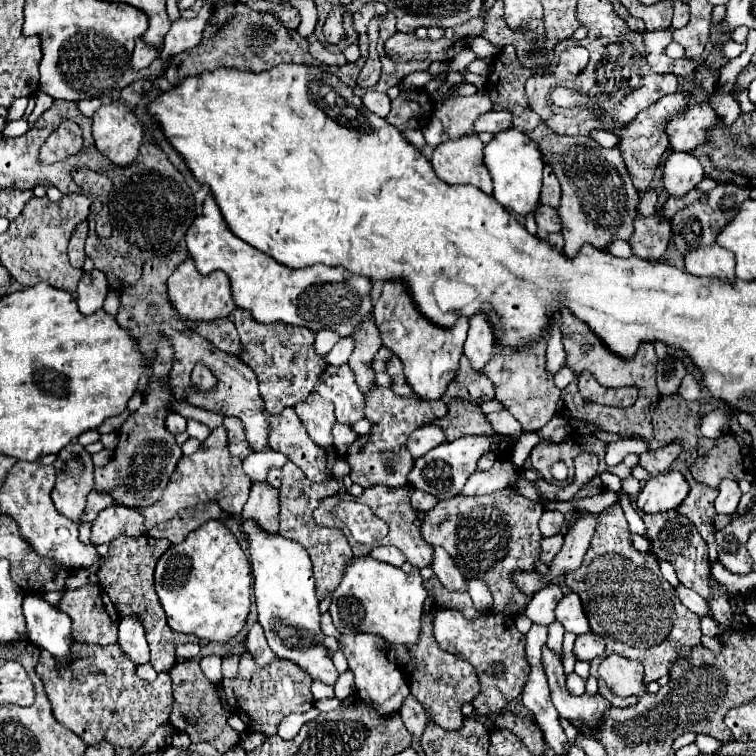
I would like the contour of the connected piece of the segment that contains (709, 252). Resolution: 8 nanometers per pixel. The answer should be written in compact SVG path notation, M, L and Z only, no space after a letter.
M702 246L686 252L686 272L694 276L716 276L722 280L734 280L734 254L720 246Z

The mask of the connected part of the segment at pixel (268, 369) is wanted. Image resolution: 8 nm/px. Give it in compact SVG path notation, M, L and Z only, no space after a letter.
M238 308L228 316L228 320L234 322L240 336L242 352L238 358L254 370L260 382L260 396L264 400L264 410L268 414L280 414L282 408L296 406L302 400L306 400L308 394L314 392L314 386L326 362L324 356L318 356L312 346L314 344L312 330L282 324L282 322L258 324L254 322L254 318L250 318L250 314L246 314L246 310L238 310Z

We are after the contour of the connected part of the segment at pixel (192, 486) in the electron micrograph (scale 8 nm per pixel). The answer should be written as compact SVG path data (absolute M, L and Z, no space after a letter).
M220 426L210 432L210 436L200 444L196 454L192 456L182 456L178 462L178 470L172 474L170 484L164 490L164 496L156 506L150 506L142 510L142 516L146 518L146 528L154 528L162 522L172 520L180 510L188 506L196 506L202 502L216 502L222 506L222 510L230 516L240 516L242 506L248 498L252 480L248 474L242 470L240 458L230 456L228 452L228 440L226 440L226 428Z

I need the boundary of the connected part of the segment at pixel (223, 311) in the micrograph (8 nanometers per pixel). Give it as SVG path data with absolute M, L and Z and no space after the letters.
M188 258L186 262L182 262L182 266L178 266L178 270L168 278L168 296L170 302L174 304L174 308L178 310L182 320L190 320L190 322L214 322L218 318L226 318L236 306L230 298L230 280L226 278L226 274L222 272L214 272L208 276L198 274L194 262Z

